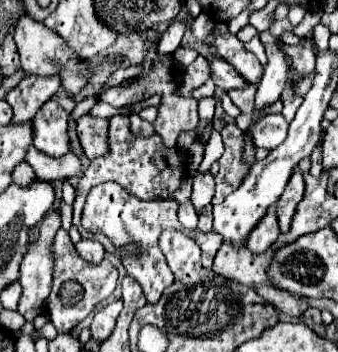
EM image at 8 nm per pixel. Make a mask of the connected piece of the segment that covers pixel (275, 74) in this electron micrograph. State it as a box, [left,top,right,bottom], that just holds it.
[256,31,290,109]

